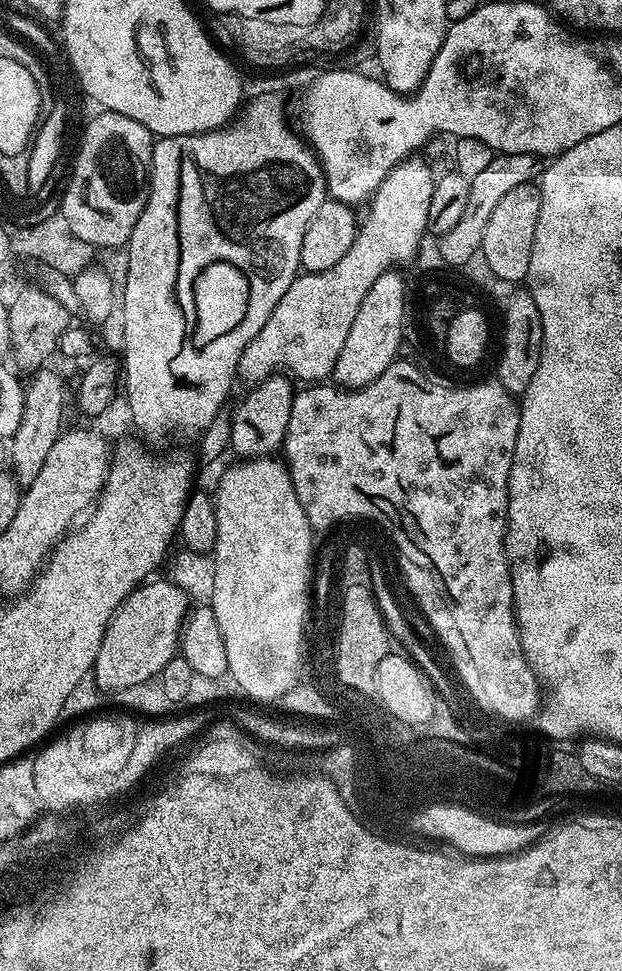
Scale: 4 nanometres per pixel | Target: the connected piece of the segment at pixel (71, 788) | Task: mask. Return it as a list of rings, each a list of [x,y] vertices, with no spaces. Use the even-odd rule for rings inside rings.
[[[132,714],[98,715],[65,727],[57,740],[49,739],[43,745],[44,756],[36,760],[36,788],[40,788],[40,800],[52,804],[53,812],[67,813],[72,810],[72,800],[92,800],[92,796],[100,796],[100,792],[108,788],[108,780],[128,764],[128,752],[136,748],[136,724],[132,724]]]

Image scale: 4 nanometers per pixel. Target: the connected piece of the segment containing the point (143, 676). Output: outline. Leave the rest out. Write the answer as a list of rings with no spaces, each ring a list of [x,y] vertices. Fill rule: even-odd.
[[[149,579],[133,590],[122,602],[102,634],[98,658],[90,676],[104,692],[117,694],[152,677],[159,677],[161,670],[178,654],[180,633],[188,619],[190,599],[171,579]]]

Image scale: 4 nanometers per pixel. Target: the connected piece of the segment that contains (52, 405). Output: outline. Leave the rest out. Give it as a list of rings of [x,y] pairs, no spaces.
[[[41,366],[31,373],[32,381],[27,381],[24,389],[24,409],[22,422],[18,422],[18,430],[10,437],[12,444],[11,475],[16,477],[17,484],[26,486],[38,478],[38,470],[42,470],[42,462],[46,462],[54,442],[58,442],[64,424],[64,380],[52,366]]]

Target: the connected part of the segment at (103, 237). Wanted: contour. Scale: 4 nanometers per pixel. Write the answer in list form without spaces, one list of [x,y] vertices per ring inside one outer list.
[[[103,116],[96,120],[92,127],[88,128],[88,134],[78,143],[76,149],[76,161],[70,164],[70,175],[64,190],[64,196],[60,199],[60,206],[58,212],[65,216],[67,225],[70,226],[72,235],[80,239],[84,243],[91,244],[96,250],[101,248],[120,248],[123,249],[127,245],[130,234],[134,230],[134,226],[138,222],[138,218],[142,214],[142,210],[148,201],[148,171],[152,165],[152,146],[154,137],[152,131],[146,126],[142,126],[140,122],[134,122],[134,118],[126,120],[121,116]]]

